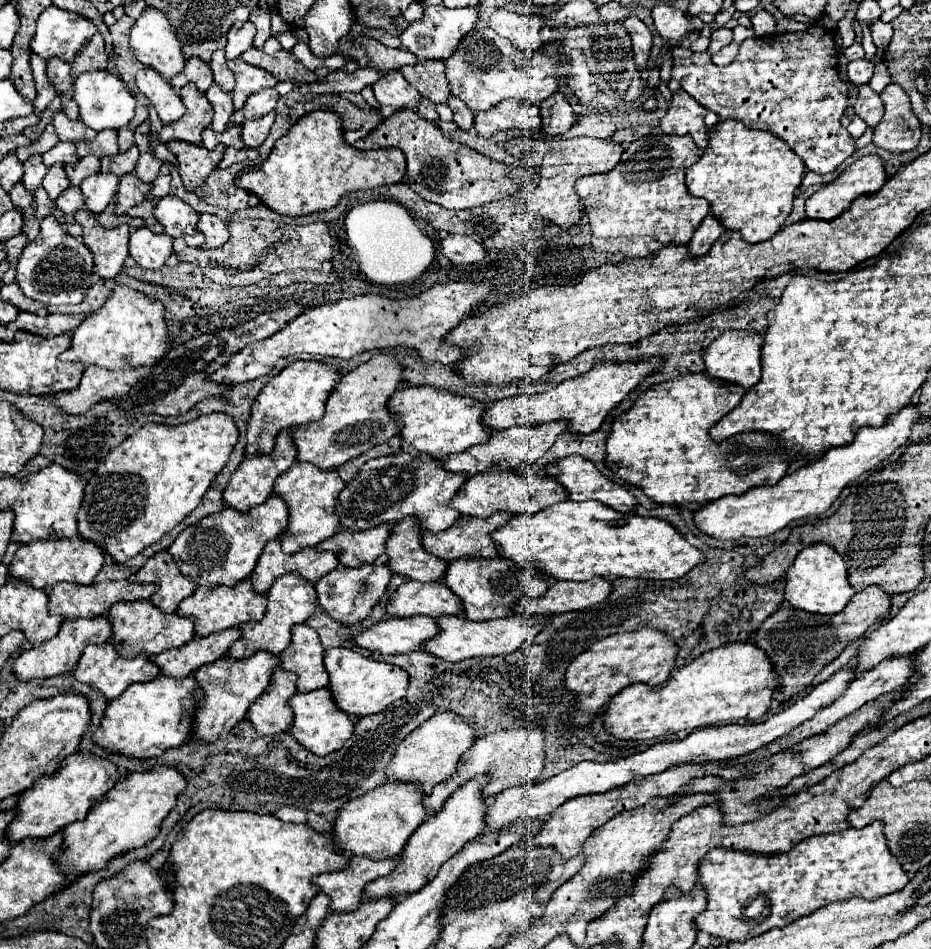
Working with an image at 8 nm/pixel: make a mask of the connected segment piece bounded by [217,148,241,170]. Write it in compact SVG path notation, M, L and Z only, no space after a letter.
M227 148L223 160L219 162L217 168L219 168L219 170L225 170L225 168L229 168L231 164L237 164L237 162L241 162L241 150L231 150L231 148Z

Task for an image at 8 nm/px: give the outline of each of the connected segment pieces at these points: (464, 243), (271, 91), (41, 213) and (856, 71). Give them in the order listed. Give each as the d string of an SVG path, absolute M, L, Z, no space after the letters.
M449 234L441 240L441 252L453 262L453 264L475 264L485 258L483 246L479 246L473 238L467 238L463 234Z
M267 88L267 90L261 90L259 94L251 94L251 98L247 98L245 106L231 114L229 126L243 124L245 120L259 120L267 112L275 110L277 100L279 100L279 94L277 94L275 88Z
M37 188L33 192L33 196L35 196L35 218L37 220L43 220L45 216L55 216L61 224L65 222L63 214L53 214L55 212L55 202L47 198L47 192L43 188Z
M853 60L847 66L847 74L857 86L869 84L869 80L873 76L873 64L869 60Z

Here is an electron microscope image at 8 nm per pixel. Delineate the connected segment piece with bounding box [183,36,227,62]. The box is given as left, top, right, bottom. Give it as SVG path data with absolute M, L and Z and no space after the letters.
M225 36L223 38L217 38L217 40L209 40L209 42L199 42L199 44L191 44L191 46L185 46L183 48L183 54L185 58L191 58L191 56L197 56L201 58L203 62L209 62L213 50L217 48L225 48Z

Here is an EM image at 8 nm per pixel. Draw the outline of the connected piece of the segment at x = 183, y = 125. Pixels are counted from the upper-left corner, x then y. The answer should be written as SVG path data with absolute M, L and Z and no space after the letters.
M183 86L179 90L179 96L185 104L185 114L179 118L179 122L173 122L171 126L163 126L157 138L163 144L171 140L201 144L201 132L211 124L213 106L207 102L205 94L199 94L193 86Z

